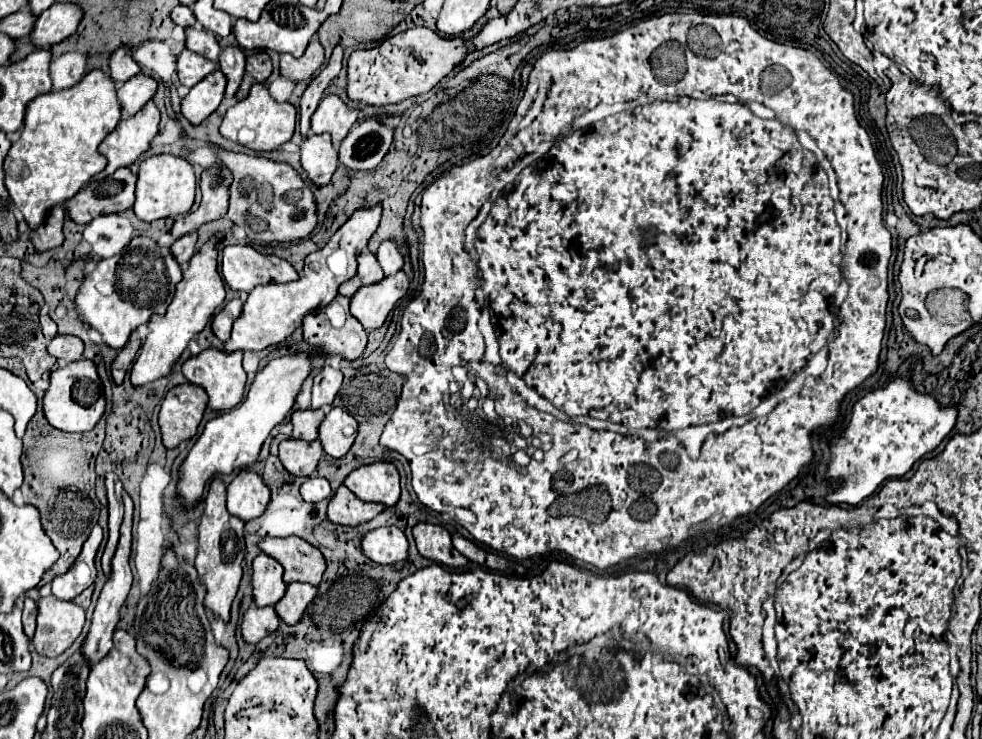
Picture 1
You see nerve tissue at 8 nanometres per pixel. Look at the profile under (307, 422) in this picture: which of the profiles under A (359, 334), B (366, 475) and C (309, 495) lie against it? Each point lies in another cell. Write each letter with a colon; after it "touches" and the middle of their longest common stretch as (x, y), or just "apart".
A: apart
B: apart
C: apart

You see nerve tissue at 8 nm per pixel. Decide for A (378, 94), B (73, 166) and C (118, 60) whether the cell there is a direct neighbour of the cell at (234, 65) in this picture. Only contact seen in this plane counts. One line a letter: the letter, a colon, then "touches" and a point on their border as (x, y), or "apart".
A: apart
B: apart
C: apart

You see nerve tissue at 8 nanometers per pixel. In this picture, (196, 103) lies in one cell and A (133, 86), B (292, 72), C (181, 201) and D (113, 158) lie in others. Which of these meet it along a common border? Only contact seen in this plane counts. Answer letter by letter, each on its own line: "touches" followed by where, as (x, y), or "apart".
A: apart
B: apart
C: apart
D: apart

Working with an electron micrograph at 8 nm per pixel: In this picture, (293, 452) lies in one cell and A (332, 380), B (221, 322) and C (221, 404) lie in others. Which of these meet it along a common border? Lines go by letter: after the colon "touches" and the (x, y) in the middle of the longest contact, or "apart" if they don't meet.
A: apart
B: apart
C: apart

